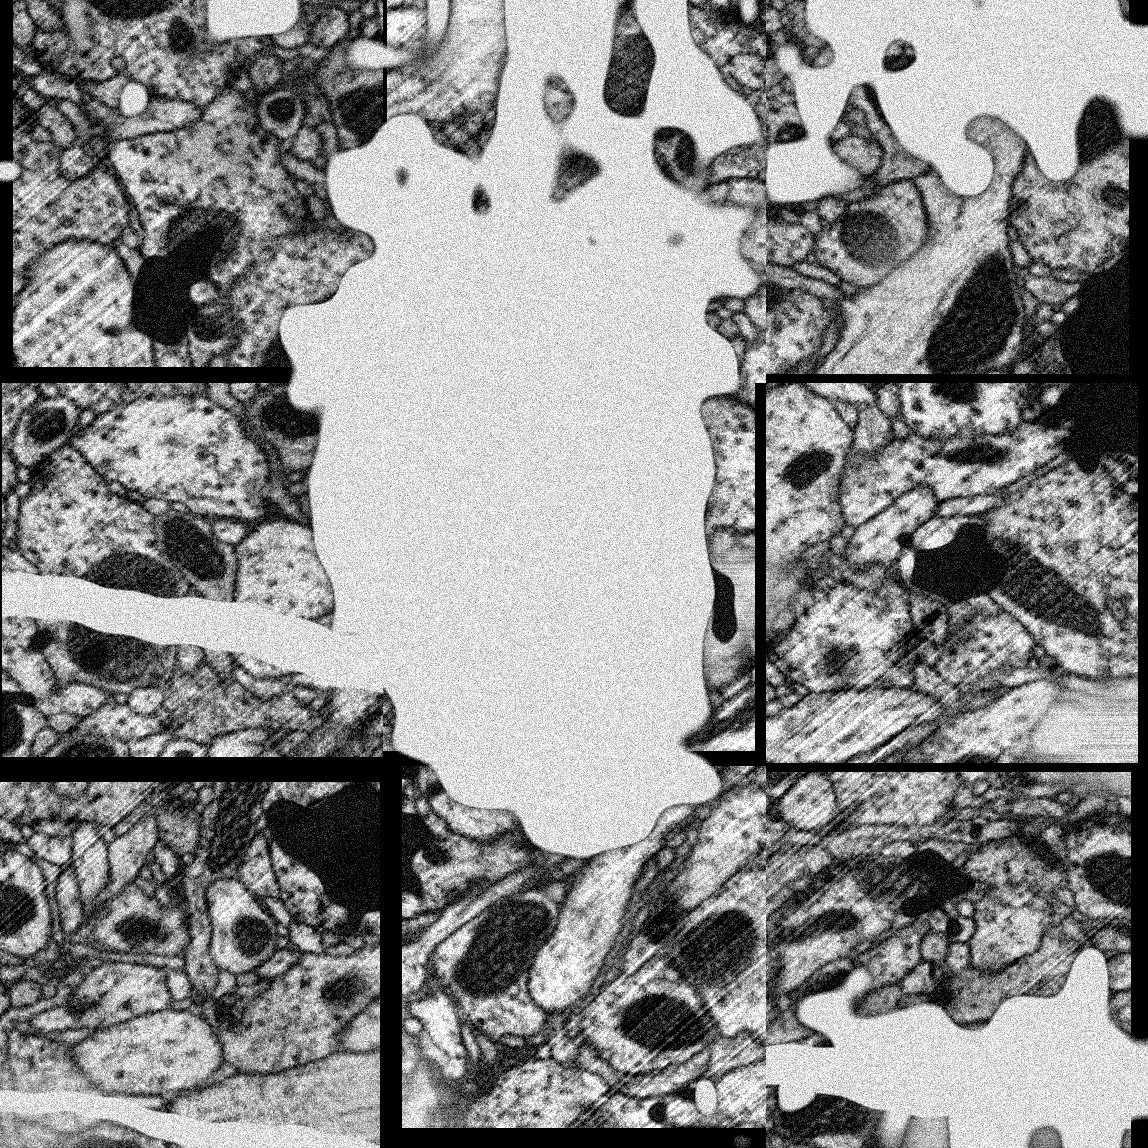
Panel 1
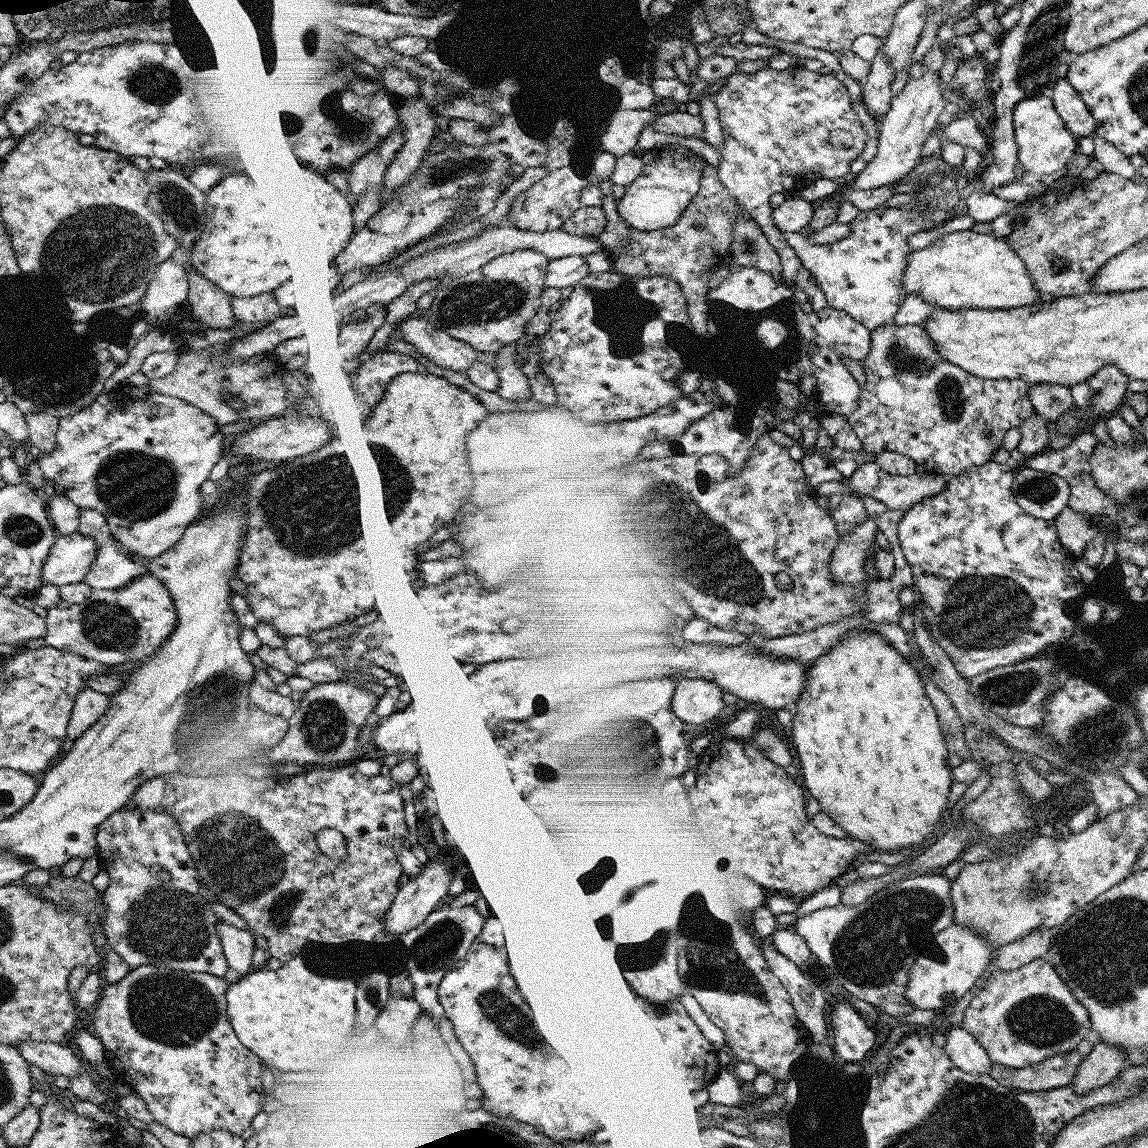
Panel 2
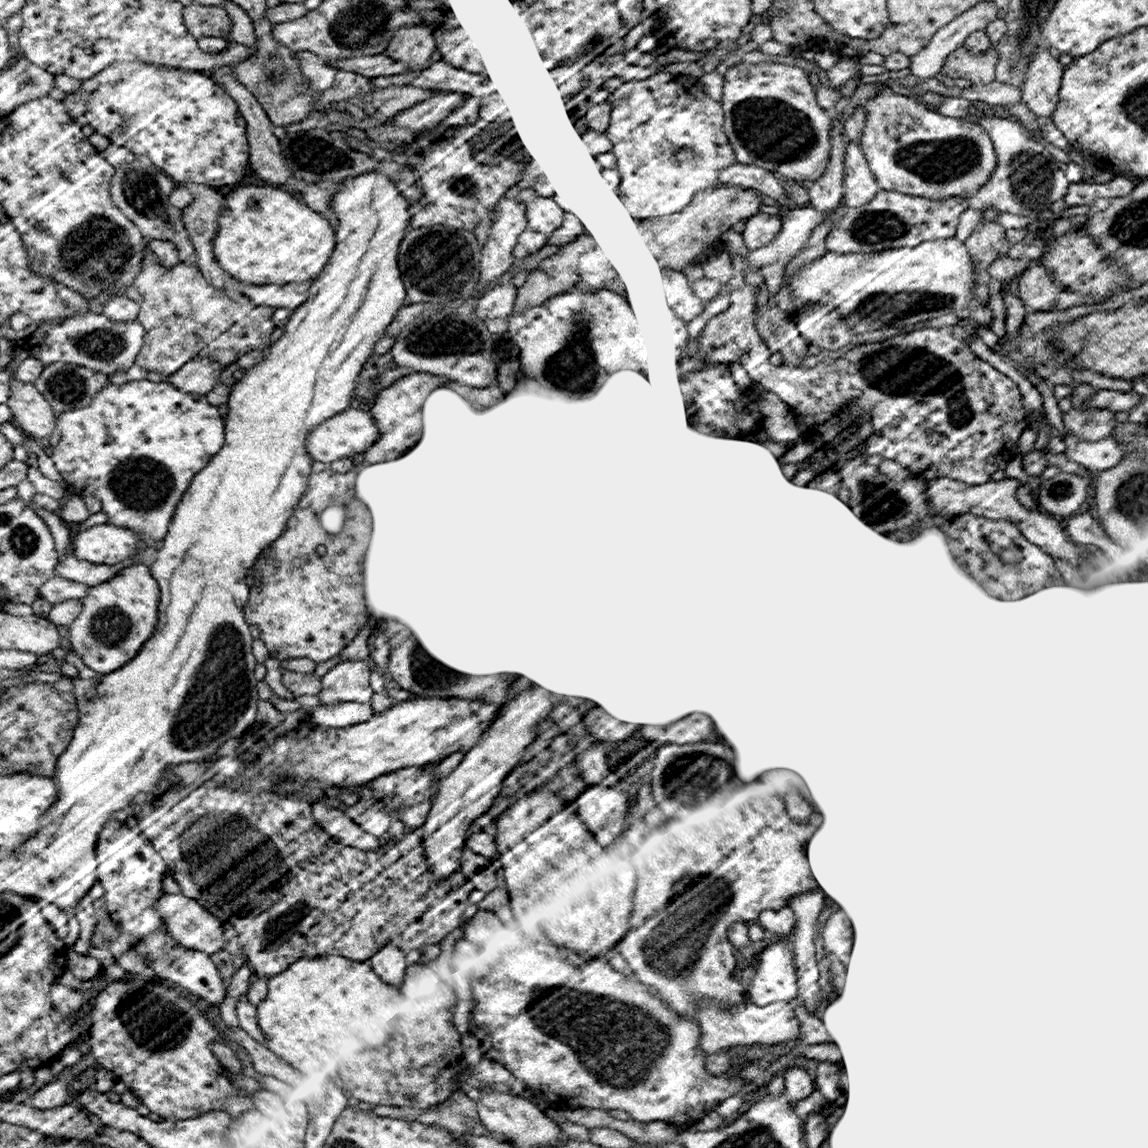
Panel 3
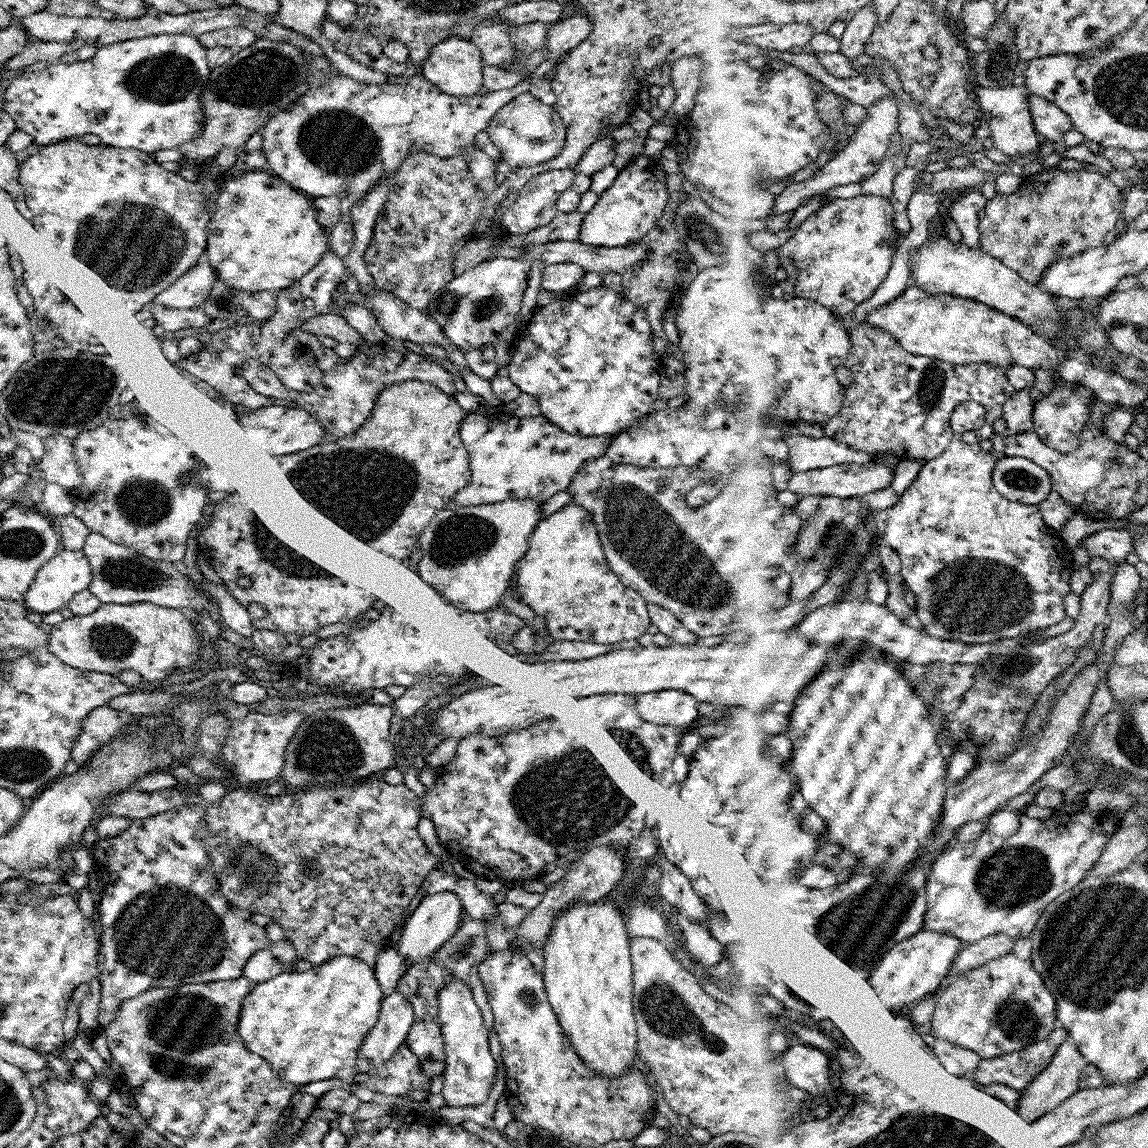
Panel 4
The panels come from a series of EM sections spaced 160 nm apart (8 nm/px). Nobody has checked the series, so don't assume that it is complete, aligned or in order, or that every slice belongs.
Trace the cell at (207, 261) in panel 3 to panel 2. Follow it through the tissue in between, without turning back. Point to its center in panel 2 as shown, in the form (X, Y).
(264, 309)

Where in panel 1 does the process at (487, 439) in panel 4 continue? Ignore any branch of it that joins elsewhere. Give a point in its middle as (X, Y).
(955, 469)

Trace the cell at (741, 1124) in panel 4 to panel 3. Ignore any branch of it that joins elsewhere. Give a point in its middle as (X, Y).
(721, 868)

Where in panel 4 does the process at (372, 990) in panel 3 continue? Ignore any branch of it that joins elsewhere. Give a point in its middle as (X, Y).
(310, 1025)

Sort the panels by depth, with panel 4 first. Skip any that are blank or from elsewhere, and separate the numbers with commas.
4, 2, 1, 3

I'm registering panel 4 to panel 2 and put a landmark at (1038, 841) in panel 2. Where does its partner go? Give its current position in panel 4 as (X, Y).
(1026, 822)

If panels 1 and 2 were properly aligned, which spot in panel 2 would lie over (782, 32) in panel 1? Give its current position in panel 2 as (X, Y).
(9, 430)

